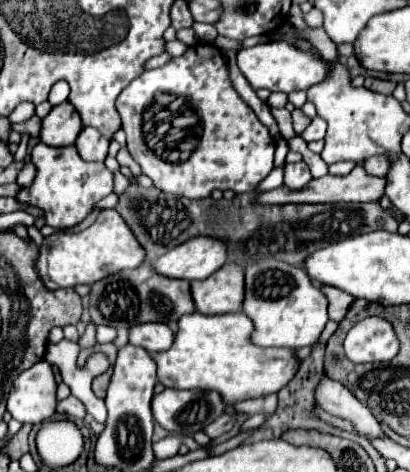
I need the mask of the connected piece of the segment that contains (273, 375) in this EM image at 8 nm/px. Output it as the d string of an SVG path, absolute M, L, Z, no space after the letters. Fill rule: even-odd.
M243 311L225 313L225 315L203 315L203 313L189 313L183 315L177 321L179 329L175 333L175 341L167 351L155 353L157 363L157 379L163 387L175 387L175 389L205 389L205 391L219 391L227 405L233 405L243 399L251 397L263 397L269 393L277 393L281 387L285 387L293 375L299 361L295 361L295 351L283 351L283 349L263 349L251 345L247 335L251 335L251 319L243 315Z

